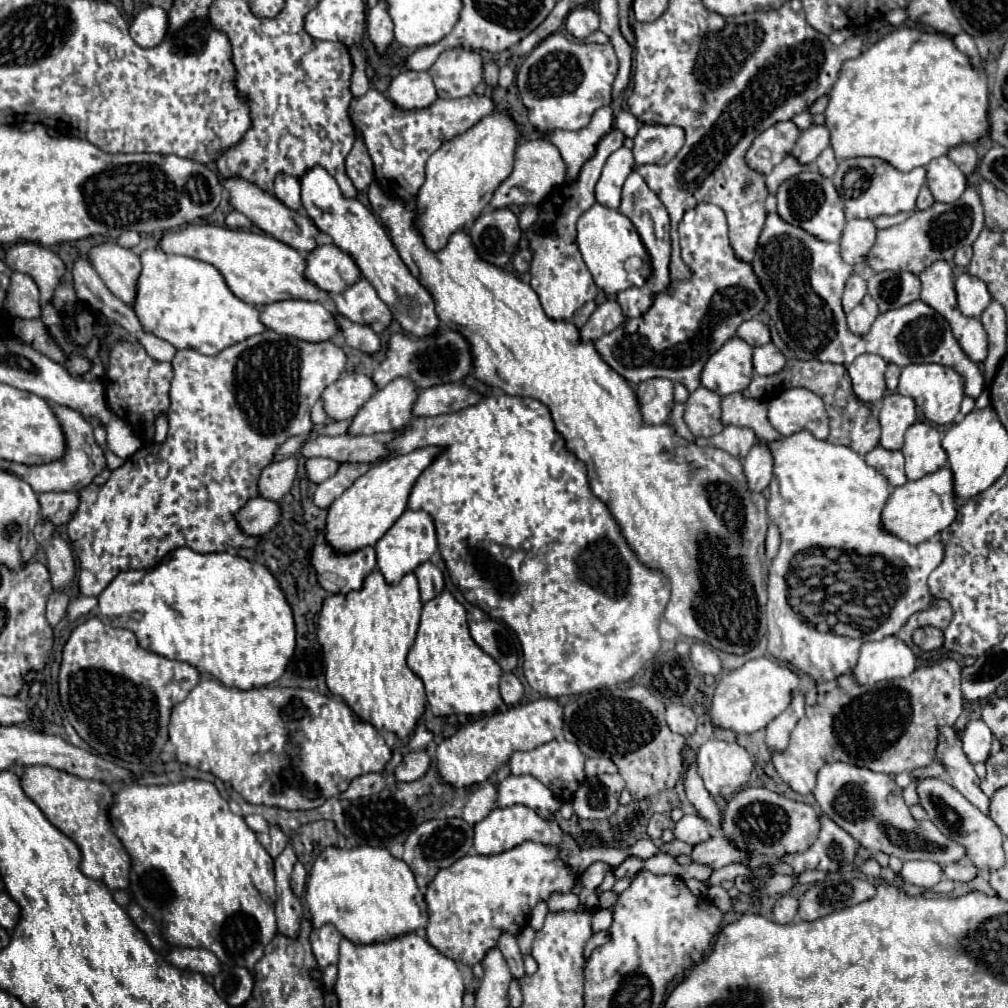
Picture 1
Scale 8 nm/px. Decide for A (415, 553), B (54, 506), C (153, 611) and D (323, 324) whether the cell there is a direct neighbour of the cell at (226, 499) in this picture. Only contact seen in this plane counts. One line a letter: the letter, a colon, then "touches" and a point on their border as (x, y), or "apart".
A: apart
B: touches (75, 509)
C: touches (162, 560)
D: touches (298, 338)

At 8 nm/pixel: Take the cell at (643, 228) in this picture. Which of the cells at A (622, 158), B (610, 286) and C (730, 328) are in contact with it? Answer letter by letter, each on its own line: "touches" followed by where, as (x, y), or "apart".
A: touches (622, 188)
B: touches (641, 240)
C: touches (665, 289)

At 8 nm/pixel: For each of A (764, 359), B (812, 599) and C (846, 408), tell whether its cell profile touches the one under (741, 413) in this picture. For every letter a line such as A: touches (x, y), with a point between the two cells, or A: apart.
A: apart
B: touches (772, 440)
C: touches (754, 398)

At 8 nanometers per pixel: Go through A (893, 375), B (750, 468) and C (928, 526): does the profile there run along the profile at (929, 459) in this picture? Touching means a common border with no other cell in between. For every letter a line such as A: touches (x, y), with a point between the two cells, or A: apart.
A: apart
B: apart
C: touches (927, 474)

